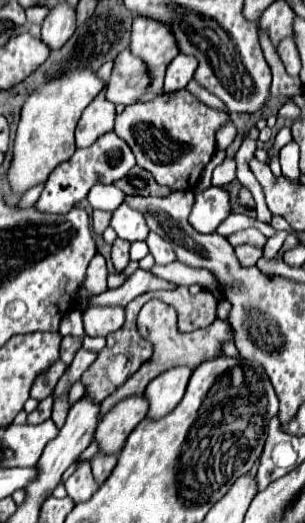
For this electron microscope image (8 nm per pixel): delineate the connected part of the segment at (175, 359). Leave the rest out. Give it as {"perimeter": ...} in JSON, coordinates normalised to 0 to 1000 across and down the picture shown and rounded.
{"perimeter":[[[495,574],[482,577],[456,604],[449,604],[449,631],[456,639],[469,639],[469,646],[482,646],[502,658],[502,681],[462,700],[462,707],[449,707],[403,738],[390,738],[370,753],[357,753],[325,776],[331,776],[331,792],[325,799],[338,799],[384,769],[397,769],[416,757],[456,757],[469,753],[469,746],[482,742],[482,730],[495,730],[502,723],[515,723],[521,715],[534,715],[534,707],[574,704],[574,700],[613,700],[613,704],[646,704],[659,692],[685,688],[685,685],[711,685],[731,677],[725,658],[757,654],[770,642],[757,635],[757,620],[744,612],[705,612],[692,623],[659,627],[659,631],[633,631],[620,639],[587,635],[580,627],[580,598],[567,585],[548,585],[541,577],[521,574]]]}

